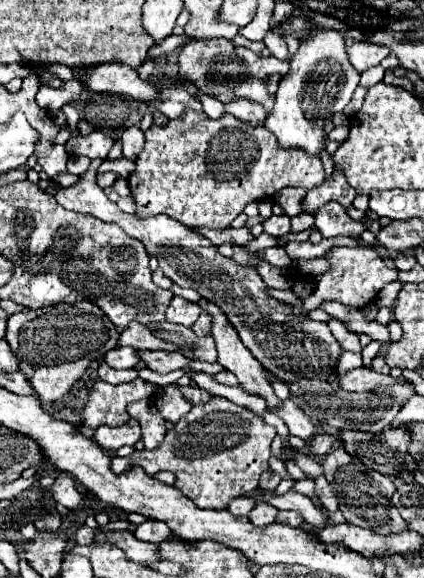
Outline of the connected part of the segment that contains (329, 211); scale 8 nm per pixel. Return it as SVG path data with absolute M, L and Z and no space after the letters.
M329 202L329 206L323 206L315 214L315 228L323 234L323 238L335 238L335 236L361 236L369 222L377 222L379 216L367 210L365 220L353 220L341 206L335 202Z

